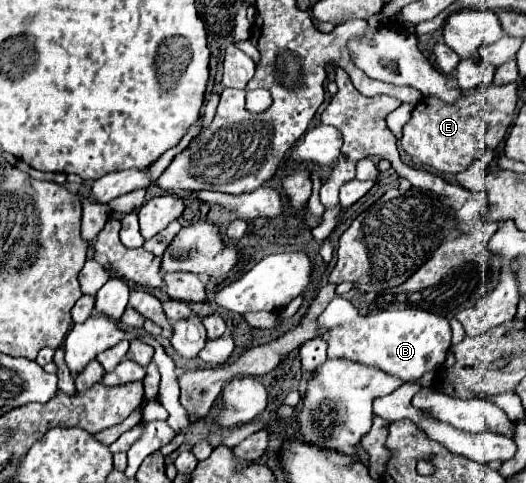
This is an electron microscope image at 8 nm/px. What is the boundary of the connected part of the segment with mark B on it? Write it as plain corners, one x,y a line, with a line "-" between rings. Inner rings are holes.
337,296
317,318
319,340
327,342
327,358
345,358
347,348
351,350
351,362
359,362
365,366
377,366
379,370
407,380
419,380
419,376
439,368
451,348
451,326
449,320
427,310
385,310
379,314
363,316
357,308
-
351,332
351,336
343,336

